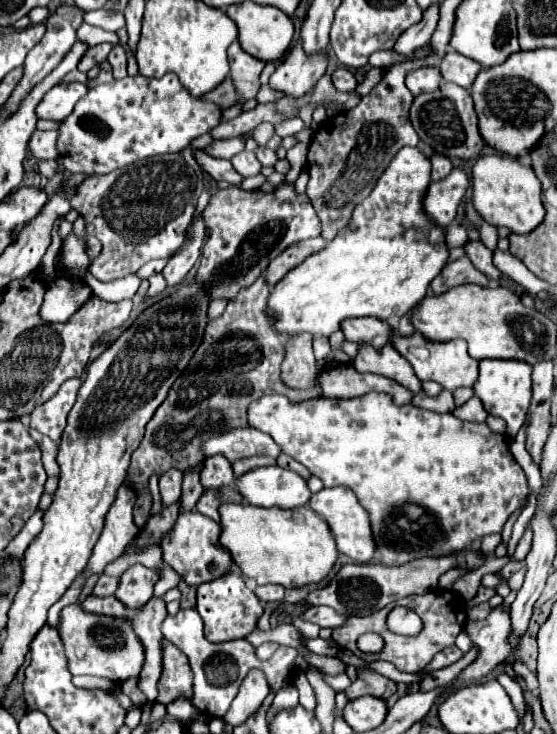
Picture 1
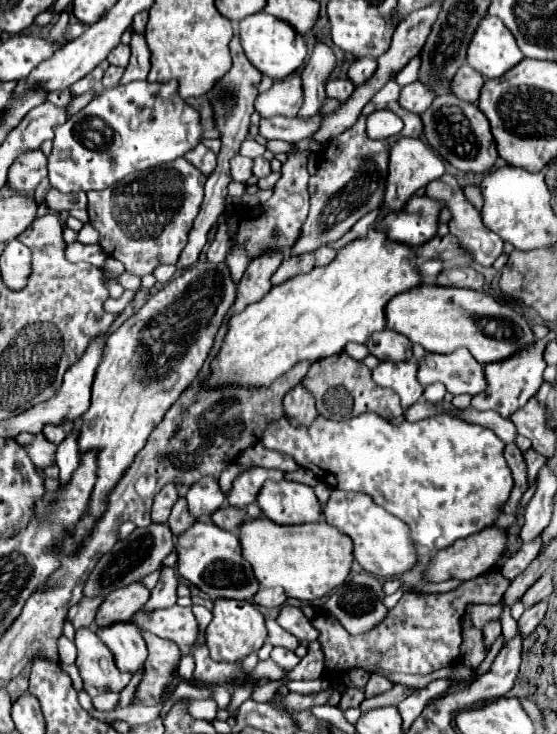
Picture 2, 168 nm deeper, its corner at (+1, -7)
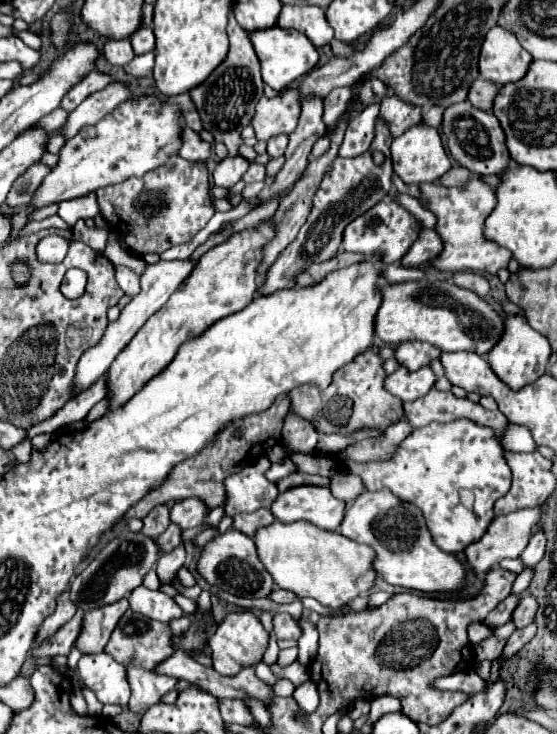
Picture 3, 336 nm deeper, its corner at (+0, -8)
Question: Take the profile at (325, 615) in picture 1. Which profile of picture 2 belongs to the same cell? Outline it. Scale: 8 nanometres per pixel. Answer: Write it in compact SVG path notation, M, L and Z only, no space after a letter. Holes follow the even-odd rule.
M285 605L281 607L279 615L277 615L277 623L289 631L291 635L295 635L299 641L315 641L319 637L317 629L309 623L309 619L301 613L299 607L293 607L293 605Z

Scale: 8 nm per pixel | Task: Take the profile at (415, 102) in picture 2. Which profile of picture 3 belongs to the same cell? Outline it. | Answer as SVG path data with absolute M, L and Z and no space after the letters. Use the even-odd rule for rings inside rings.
M390 96L390 98L382 100L380 116L390 124L392 136L400 136L404 130L408 130L410 126L414 126L422 120L422 108L418 108L410 102L404 102L398 96Z

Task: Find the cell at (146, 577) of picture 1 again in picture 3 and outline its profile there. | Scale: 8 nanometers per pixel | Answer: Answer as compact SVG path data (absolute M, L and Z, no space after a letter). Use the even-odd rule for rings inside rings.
M122 598L110 606L102 606L84 614L82 632L76 640L76 648L84 652L102 652L106 642L110 640L112 630L116 628L118 620L128 610L128 598Z

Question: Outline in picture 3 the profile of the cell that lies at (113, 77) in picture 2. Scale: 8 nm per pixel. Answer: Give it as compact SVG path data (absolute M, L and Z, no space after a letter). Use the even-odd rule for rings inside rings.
M142 54L142 56L134 56L126 66L126 74L134 76L134 78L144 78L150 76L154 68L154 54Z

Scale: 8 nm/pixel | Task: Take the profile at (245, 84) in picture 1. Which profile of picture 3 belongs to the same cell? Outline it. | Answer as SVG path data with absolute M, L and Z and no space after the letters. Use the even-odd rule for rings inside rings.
M232 14L228 20L228 38L230 38L230 52L226 60L204 80L204 84L190 90L190 96L200 112L204 128L214 134L216 142L226 144L228 156L238 156L238 148L242 144L242 128L248 126L254 116L254 106L262 98L264 82L260 78L260 64L256 52L250 44L250 32L244 30L232 18Z

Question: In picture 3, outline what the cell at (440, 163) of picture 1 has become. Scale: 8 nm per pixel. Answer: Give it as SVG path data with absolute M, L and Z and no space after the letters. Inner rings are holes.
M470 180L464 188L446 188L440 184L422 184L422 200L428 210L438 218L436 232L444 240L442 254L432 260L432 266L444 272L488 272L496 274L498 268L504 268L504 260L510 260L510 252L482 234L482 224L496 206L496 196L490 186L480 180Z

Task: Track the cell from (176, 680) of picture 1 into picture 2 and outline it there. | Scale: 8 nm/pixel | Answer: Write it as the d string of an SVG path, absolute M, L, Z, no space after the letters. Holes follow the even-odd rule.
M141 631L147 649L149 649L149 657L145 663L145 673L141 683L137 685L135 697L131 703L141 703L141 705L155 705L161 699L161 691L165 689L165 685L171 681L171 675L177 669L181 651L179 647L169 641L169 639L161 639L149 631Z

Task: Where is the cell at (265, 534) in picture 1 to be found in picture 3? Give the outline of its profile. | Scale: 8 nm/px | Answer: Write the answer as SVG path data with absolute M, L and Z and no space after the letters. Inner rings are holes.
M274 522L270 526L258 528L252 540L256 544L260 562L270 572L274 582L280 588L294 592L298 598L310 596L324 606L338 608L348 600L362 596L374 584L374 552L366 544L352 542L340 532L322 530L308 522Z

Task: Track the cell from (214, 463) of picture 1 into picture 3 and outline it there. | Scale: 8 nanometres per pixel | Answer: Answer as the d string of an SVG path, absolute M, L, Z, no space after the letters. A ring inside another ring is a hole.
M186 498L186 500L180 500L180 502L176 502L172 506L170 518L182 530L186 530L186 528L196 528L196 526L204 524L204 520L206 520L208 514L210 514L210 508L206 504L202 504L202 500Z

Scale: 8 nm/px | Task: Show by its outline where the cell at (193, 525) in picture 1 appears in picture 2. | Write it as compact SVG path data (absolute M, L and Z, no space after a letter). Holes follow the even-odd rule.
M197 521L181 537L177 537L177 571L183 579L199 587L211 599L247 599L259 591L257 577L253 575L251 563L243 559L237 535L223 531L221 527L205 521Z

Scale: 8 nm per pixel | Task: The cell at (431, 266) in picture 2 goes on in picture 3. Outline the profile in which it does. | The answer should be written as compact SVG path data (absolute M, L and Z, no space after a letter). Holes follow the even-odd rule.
M388 264L382 268L382 276L388 280L388 282L408 282L418 280L418 278L424 278L426 272L420 270L420 268L402 268L400 264Z

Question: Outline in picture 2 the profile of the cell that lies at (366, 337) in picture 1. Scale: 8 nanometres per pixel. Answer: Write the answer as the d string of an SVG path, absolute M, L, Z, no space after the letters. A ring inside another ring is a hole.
M381 331L369 339L369 351L381 361L409 361L413 357L413 343L395 331Z

